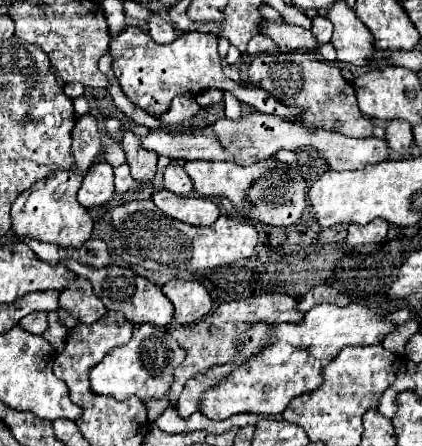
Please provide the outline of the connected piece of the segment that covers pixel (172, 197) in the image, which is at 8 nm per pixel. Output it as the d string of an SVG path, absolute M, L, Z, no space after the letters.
M160 190L152 196L152 200L166 216L192 226L210 226L220 216L220 208L208 198L182 198L174 192Z

